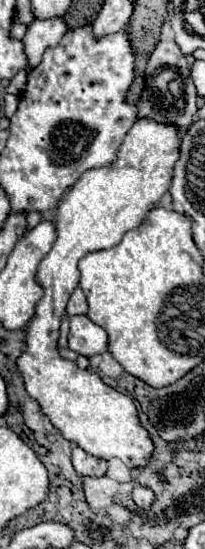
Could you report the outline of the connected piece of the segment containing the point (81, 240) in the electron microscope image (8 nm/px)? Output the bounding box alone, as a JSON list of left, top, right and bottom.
[17,117,181,469]

